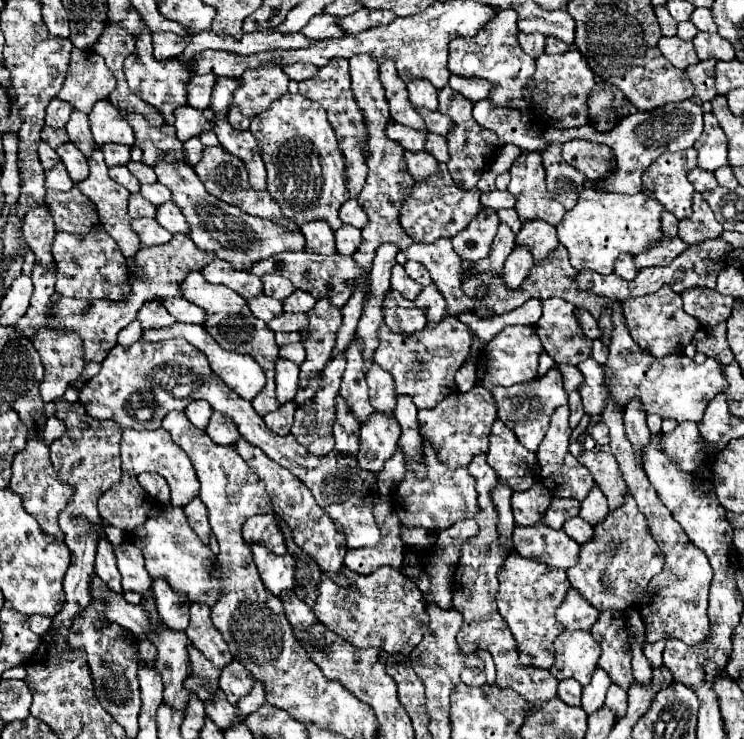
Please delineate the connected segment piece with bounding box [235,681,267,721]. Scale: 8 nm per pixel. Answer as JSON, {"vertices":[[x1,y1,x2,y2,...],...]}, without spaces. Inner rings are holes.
{"vertices":[[255,681,251,693,247,697,243,697,241,701,237,701,237,705,235,705,237,719,245,721,245,717,249,717,251,713,255,713,265,703,267,703,267,699,265,699,265,685,261,681]]}

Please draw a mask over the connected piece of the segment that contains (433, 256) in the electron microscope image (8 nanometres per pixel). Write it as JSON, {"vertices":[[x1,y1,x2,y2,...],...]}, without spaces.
{"vertices":[[439,239,431,245,413,243,405,249,407,259,419,261,431,273,433,283,447,301,447,311,457,317,461,313,473,313,473,299,467,297,461,289,461,257,453,251,449,239]]}

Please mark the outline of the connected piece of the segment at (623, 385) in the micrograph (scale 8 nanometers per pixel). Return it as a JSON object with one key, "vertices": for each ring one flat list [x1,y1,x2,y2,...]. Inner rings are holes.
{"vertices":[[615,301,613,313,613,335,609,343,609,361,605,365,611,397,615,399,617,407,623,409,631,399,637,399,641,403,641,409,645,413,657,413,663,419,675,419,675,421,695,421,699,423,703,419,703,413,709,405,709,401,727,389,727,381,721,373,721,365,715,359,707,359,705,363,695,363,683,353,675,353,663,359,651,357,651,353,643,351,629,335,621,303]]}

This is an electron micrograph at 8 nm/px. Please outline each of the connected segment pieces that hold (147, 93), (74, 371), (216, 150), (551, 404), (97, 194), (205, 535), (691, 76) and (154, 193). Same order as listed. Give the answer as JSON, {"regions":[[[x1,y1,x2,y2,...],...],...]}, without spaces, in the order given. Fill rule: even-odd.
{"regions":[[[145,27,143,29,143,37,139,37,139,41,135,43,137,45,137,55,131,55,127,57,125,61,125,77,127,77,127,83,129,83,129,89,139,95,147,105,155,107,163,117,165,117,165,123,167,125,173,125,175,121,175,115,173,111,181,105,187,105,187,83,191,79,191,73,185,69,185,65,179,61,179,59,165,59,165,61,157,61,153,57,153,45,151,45,151,33,149,29]],[[43,329,35,337,33,347,41,355,45,367,45,379,39,387,41,399,45,403,63,397,65,389,81,377,85,367,83,361,83,343,75,333,55,333,53,329]],[[205,147,203,151,203,159,195,165,195,173,197,177,203,181,205,189,215,195,217,199,239,207,243,213,255,215,255,217,263,217,263,219,275,219,275,217,283,217,279,205,275,205,275,201,271,201,271,195,267,191,263,193,255,193,249,185,249,177,247,177,247,169,243,169,243,163,237,157,231,157,223,147]],[[549,371,545,377,535,379,535,395,511,395,511,391,513,387,499,387,497,393,493,391,493,397,497,401,497,415,505,423,505,427,509,427,517,435,517,439,535,453,547,433,553,411,561,405,567,405,567,391,563,389,563,379,557,377,557,373]],[[97,147,97,149,93,151,93,155,89,157,89,169,91,169,91,173,89,173,89,177,87,177,85,181,79,183,79,189,97,205,97,213,99,213,101,225,103,225,103,229,117,241,117,245,119,245,123,257,127,259,129,275,131,275,131,279,133,279,133,277,135,277,135,263,133,263,133,261,135,261,135,255,137,255,137,251,139,251,139,237,135,237,135,233,131,233,131,217,127,215,127,199,129,199,129,193,127,193,127,189,123,189,119,183,111,181,111,177,109,177,109,167,105,165,103,153,101,153,99,147]],[[193,499,187,507,183,507,183,511,187,513,189,525,191,525,191,529,197,533,197,537,199,537,205,545,209,545,211,527,209,527,209,521,207,521,207,509,205,509,205,505,201,503,201,499]],[[707,59,701,61,697,65,687,67,683,73,685,77,695,85,695,95,691,97,691,101,695,101,697,105,711,101,717,91,715,91,715,59]],[[153,183,153,185,141,185,139,191,147,201,151,201,153,205,161,205,163,201,171,201,171,191,161,185,161,183]]]}

